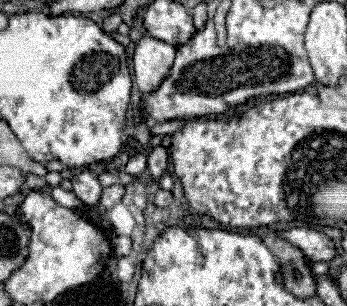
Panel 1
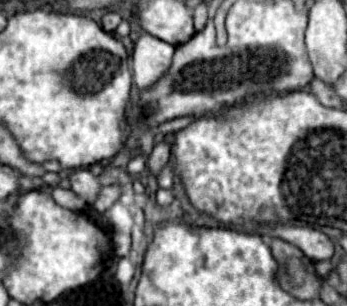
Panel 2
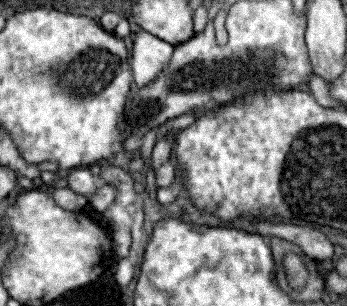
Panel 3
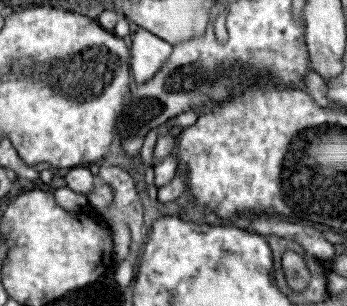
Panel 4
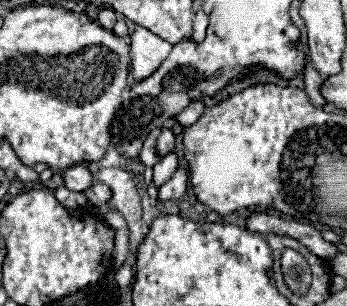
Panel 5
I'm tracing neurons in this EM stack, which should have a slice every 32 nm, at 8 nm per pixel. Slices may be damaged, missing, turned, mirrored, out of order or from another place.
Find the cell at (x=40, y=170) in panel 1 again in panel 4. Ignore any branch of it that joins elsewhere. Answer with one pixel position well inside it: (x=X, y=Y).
(x=4, y=153)

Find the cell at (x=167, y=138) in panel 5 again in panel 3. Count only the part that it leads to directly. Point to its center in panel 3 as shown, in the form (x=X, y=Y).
(x=162, y=151)

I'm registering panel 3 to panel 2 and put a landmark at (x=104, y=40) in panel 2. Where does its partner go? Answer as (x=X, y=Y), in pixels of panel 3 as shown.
(x=104, y=40)

